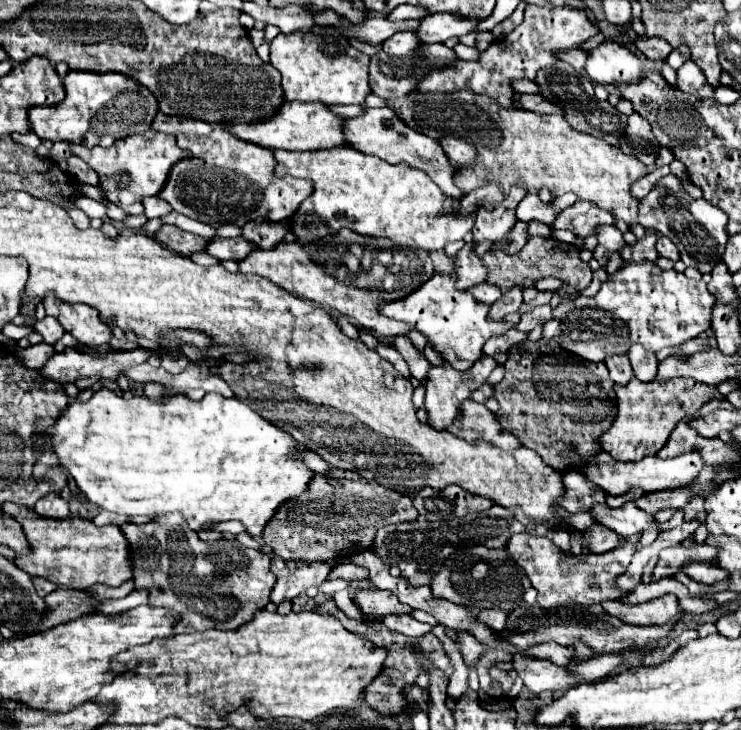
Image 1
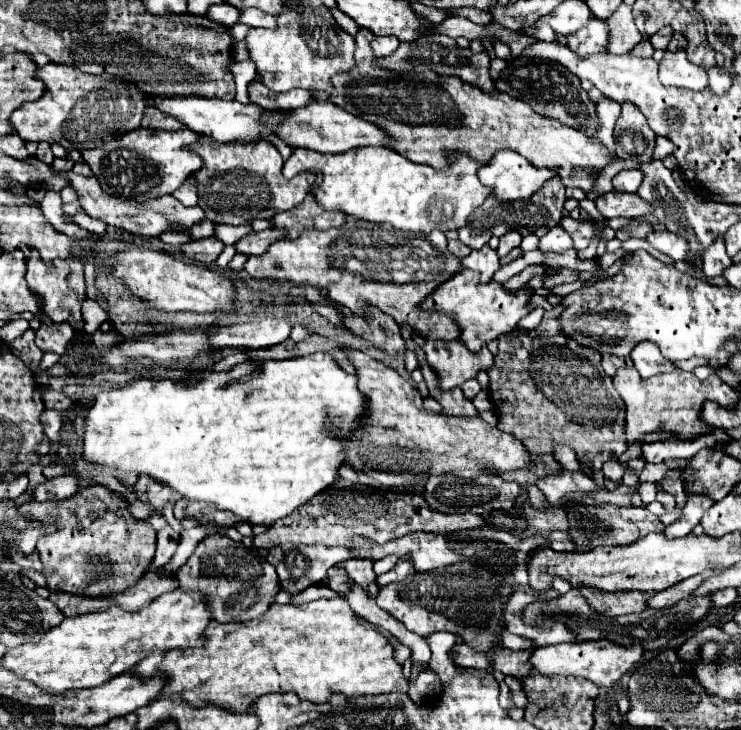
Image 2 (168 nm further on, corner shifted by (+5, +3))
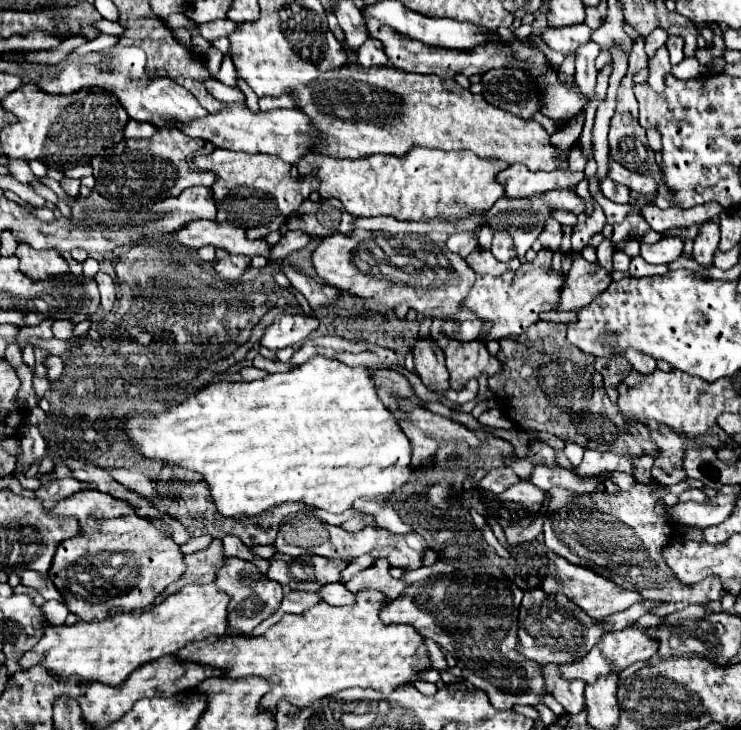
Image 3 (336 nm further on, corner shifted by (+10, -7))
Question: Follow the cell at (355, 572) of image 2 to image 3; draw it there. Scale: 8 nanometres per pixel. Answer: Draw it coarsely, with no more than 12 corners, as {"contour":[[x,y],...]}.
{"contour":[[386,558],[376,562],[378,590],[390,600],[402,596],[406,582],[390,576]]}

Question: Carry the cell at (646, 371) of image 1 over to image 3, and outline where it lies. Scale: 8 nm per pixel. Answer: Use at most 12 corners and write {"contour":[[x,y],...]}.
{"contour":[[624,350],[634,370],[650,374],[656,360],[640,350]]}

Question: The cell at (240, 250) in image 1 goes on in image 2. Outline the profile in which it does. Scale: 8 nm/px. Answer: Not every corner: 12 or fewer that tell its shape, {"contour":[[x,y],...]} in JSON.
{"contour":[[263,230],[237,240],[235,250],[247,256],[267,252],[283,230]]}

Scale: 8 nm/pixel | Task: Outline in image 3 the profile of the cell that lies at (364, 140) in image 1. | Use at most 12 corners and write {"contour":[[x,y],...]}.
{"contour":[[232,102],[176,122],[188,138],[288,164],[316,142],[300,110],[252,112]]}

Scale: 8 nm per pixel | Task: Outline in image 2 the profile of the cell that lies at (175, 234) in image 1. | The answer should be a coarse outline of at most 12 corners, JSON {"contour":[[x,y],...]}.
{"contour":[[217,238],[179,246],[185,258],[213,264],[223,248]]}

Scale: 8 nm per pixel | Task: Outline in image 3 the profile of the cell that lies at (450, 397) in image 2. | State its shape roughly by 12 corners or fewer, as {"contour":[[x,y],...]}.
{"contour":[[430,336],[412,352],[420,380],[438,396],[448,388],[444,352]]}

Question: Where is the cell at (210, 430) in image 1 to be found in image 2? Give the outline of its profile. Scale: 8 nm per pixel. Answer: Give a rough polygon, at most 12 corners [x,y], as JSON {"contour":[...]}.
{"contour":[[327,352],[141,378],[83,460],[271,526],[365,414]]}

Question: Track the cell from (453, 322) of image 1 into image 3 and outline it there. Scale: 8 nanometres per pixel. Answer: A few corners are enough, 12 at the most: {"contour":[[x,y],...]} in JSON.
{"contour":[[566,272],[516,282],[478,276],[462,302],[492,322],[484,342],[520,336],[560,304]]}

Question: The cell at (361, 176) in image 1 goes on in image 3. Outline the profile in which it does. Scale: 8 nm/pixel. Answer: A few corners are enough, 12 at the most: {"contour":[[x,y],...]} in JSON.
{"contour":[[414,146],[308,154],[352,216],[464,218],[504,196],[506,162]]}

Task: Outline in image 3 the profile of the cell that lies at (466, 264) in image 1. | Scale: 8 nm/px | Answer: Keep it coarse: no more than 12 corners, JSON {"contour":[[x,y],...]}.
{"contour":[[476,248],[466,262],[480,276],[510,278],[516,270],[490,250]]}

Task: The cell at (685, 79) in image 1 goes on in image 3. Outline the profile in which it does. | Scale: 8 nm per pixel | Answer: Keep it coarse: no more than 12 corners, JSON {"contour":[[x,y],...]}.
{"contour":[[666,46],[648,60],[648,84],[664,92],[672,64]]}

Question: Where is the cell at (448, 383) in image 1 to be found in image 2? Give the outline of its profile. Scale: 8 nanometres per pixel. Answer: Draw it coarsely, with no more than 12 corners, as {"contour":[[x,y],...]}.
{"contour":[[427,342],[439,388],[453,390],[493,366],[489,348]]}

